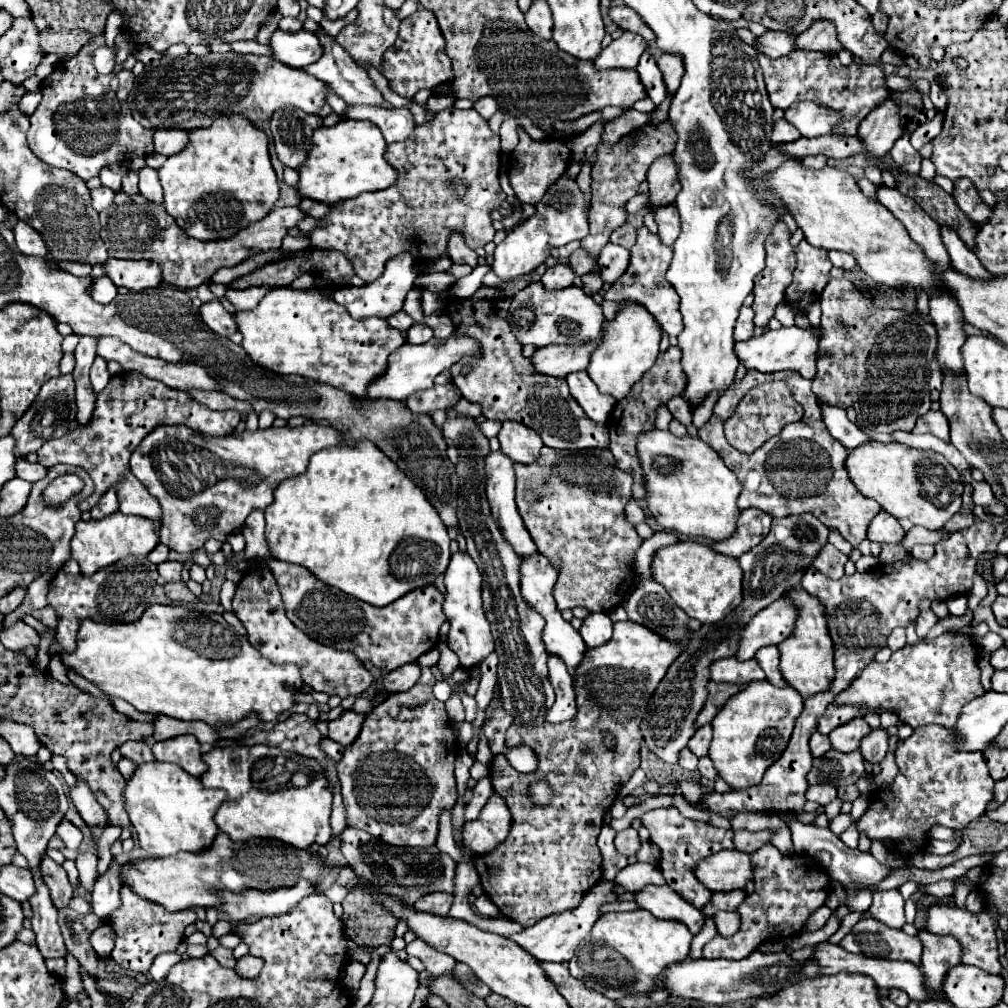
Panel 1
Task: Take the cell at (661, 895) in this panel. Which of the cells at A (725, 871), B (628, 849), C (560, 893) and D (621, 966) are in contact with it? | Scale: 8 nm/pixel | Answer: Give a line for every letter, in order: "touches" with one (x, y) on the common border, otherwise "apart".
A: apart
B: apart
C: apart
D: touches (667, 919)

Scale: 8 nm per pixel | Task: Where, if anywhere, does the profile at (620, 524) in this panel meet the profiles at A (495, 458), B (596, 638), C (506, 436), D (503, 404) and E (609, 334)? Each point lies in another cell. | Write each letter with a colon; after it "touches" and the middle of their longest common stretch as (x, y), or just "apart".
A: touches (519, 511)
B: touches (599, 611)
C: touches (530, 462)
D: touches (574, 450)
E: apart

